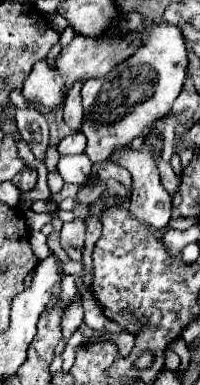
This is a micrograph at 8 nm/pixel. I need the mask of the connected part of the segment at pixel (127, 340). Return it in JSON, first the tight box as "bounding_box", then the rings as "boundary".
{"bounding_box":[100,332,134,358],"boundary":[[[100,332],[100,336],[104,336],[104,338],[112,336],[114,342],[118,344],[118,348],[122,348],[120,352],[124,354],[124,358],[126,358],[128,352],[132,350],[132,344],[134,344],[134,336],[132,336],[132,334],[110,334],[110,332]]]}

